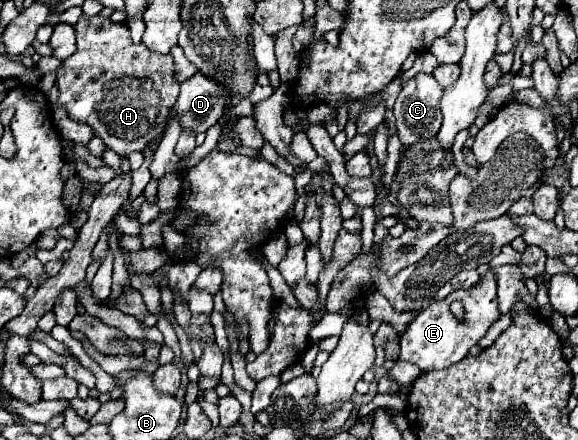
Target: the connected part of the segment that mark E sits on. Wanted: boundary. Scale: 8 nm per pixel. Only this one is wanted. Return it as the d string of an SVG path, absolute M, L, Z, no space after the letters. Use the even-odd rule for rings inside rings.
M493 272L481 276L481 280L469 290L455 290L443 302L431 302L419 316L409 324L407 332L401 338L401 360L419 366L423 372L443 370L459 362L469 350L487 334L487 328L499 320L499 300L497 300L497 278ZM459 300L465 306L465 322L457 322L457 318L449 312L449 302Z

